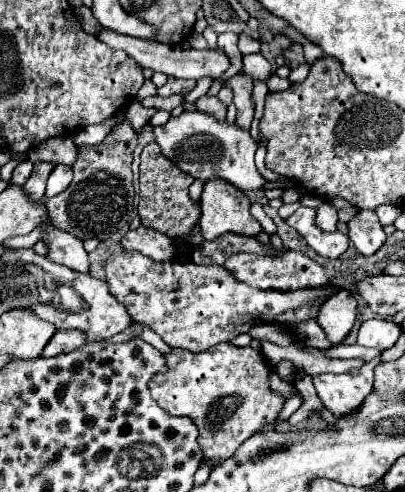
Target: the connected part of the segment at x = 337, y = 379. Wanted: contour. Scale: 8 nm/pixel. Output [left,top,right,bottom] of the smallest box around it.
[313,356,381,418]

